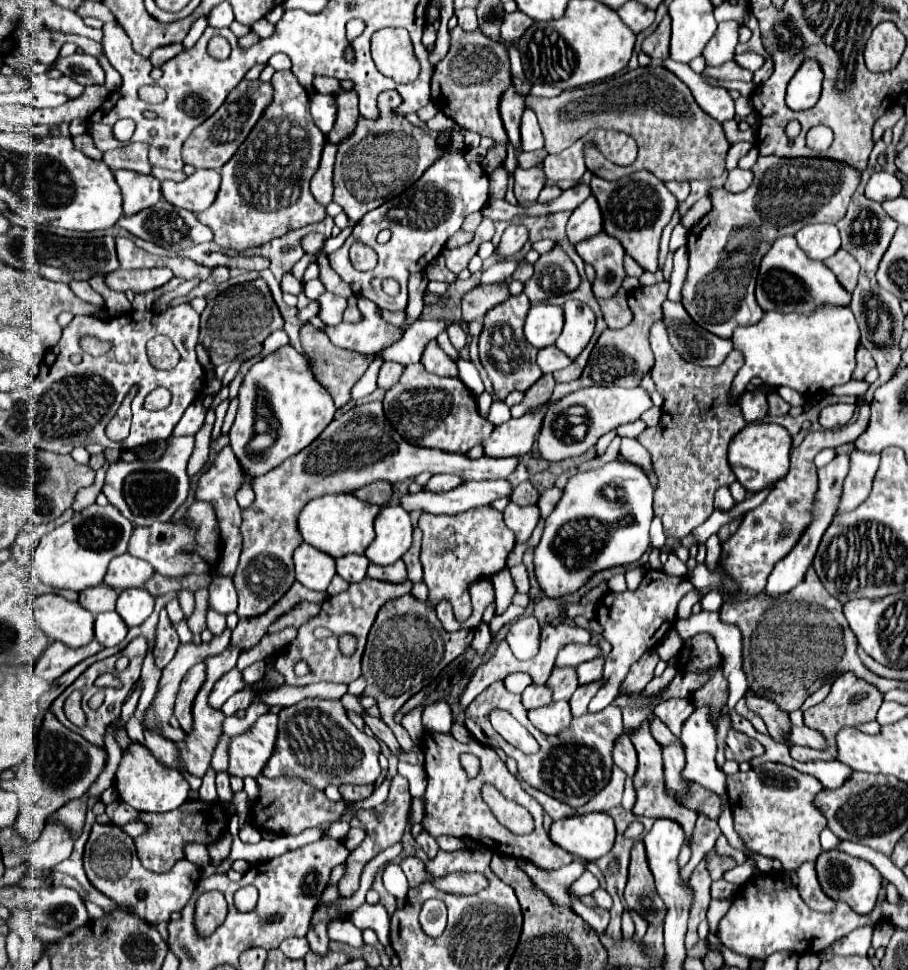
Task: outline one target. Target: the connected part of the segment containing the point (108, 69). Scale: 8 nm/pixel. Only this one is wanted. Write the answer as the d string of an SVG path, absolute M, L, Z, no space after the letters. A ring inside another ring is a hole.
M105 55L98 56L98 62L100 62L100 66L102 66L104 72L106 72L106 88L108 88L108 92L118 90L118 88L120 88L120 82L122 82L122 78L118 76L118 72L112 68L112 64L108 62L108 58Z

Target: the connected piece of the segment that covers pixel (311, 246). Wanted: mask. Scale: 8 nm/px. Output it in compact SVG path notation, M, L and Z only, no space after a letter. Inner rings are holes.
M312 232L312 234L308 234L308 236L302 240L302 244L304 244L304 250L306 250L306 252L314 254L314 252L318 252L318 250L322 248L322 244L324 244L324 236Z

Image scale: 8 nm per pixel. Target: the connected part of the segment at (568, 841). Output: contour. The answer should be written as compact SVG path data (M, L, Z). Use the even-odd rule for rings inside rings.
M592 812L554 822L550 838L566 852L580 856L586 862L594 862L612 850L616 828L610 814Z

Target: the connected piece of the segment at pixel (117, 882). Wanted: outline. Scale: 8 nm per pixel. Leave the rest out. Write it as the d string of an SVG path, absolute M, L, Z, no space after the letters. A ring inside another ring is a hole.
M94 824L92 834L86 842L84 870L88 880L108 898L118 902L126 910L132 910L148 924L158 924L170 920L172 912L180 912L186 906L188 898L192 896L192 890L200 882L202 868L182 858L180 862L176 862L176 866L172 866L170 872L150 872L142 866L132 836L128 836L116 824Z

